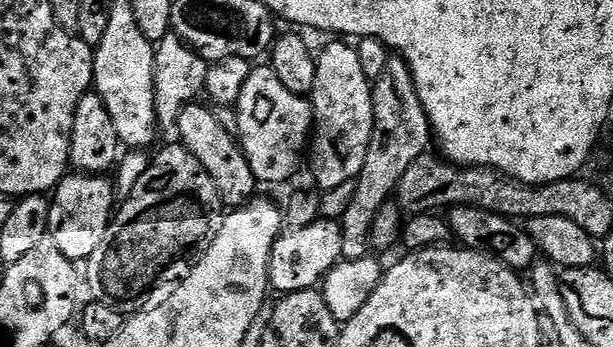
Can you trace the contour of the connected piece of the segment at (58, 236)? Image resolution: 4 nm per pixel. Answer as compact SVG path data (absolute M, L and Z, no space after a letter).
M69 173L56 187L50 199L47 238L58 245L58 253L73 261L86 261L102 245L106 229L112 223L118 194L111 178L104 175Z

